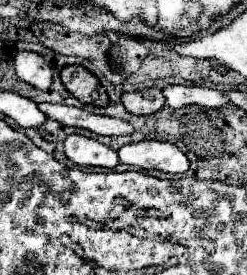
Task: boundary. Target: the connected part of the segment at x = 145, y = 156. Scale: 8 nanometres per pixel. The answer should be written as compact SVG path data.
M141 140L119 148L123 164L137 166L141 170L161 170L169 174L185 174L189 170L189 158L169 142Z

